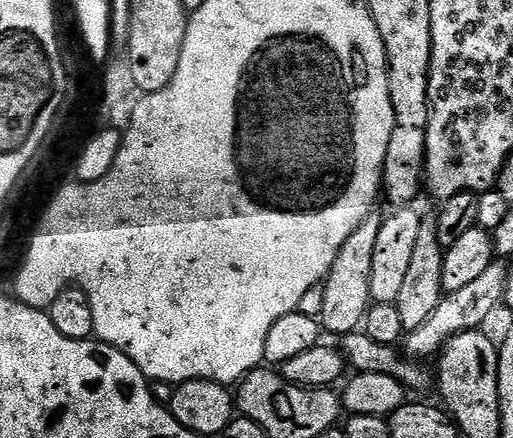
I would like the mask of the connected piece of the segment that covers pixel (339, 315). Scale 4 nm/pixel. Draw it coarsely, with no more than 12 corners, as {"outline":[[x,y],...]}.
{"outline":[[381,216],[346,241],[324,280],[319,322],[353,334],[372,303]]}

